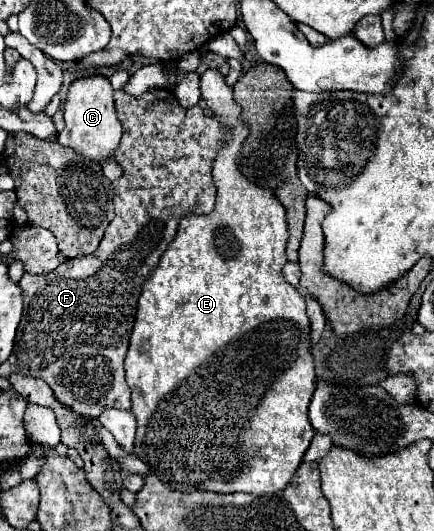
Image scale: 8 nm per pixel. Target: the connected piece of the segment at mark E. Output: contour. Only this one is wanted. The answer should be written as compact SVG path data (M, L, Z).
M207 69L201 75L201 95L207 107L213 111L215 117L221 117L219 123L231 131L231 139L219 149L213 161L213 179L217 185L217 201L215 209L209 215L187 215L177 227L175 239L169 243L165 253L159 259L159 265L153 269L153 275L145 279L141 285L141 295L137 303L135 327L131 333L129 351L125 357L125 373L127 385L131 387L131 413L137 419L137 437L135 437L135 451L133 455L139 457L143 463L149 465L151 473L155 473L163 483L171 485L177 491L189 491L191 487L215 493L251 493L251 495L269 495L281 491L295 475L297 467L303 461L303 455L315 435L309 419L307 407L309 399L315 391L315 369L313 369L313 355L309 349L309 323L305 313L305 297L291 285L285 283L281 269L287 263L285 245L287 245L287 221L285 221L285 207L275 199L273 191L267 187L259 187L251 183L239 169L241 161L241 145L243 139L249 135L249 127L239 119L241 107L233 99L233 89L227 87L225 79L215 69Z

